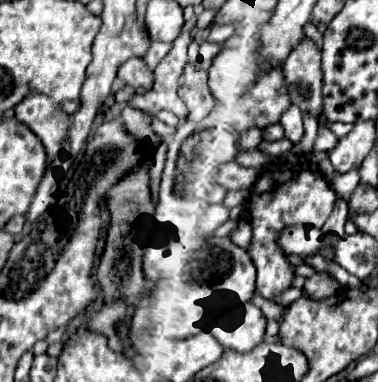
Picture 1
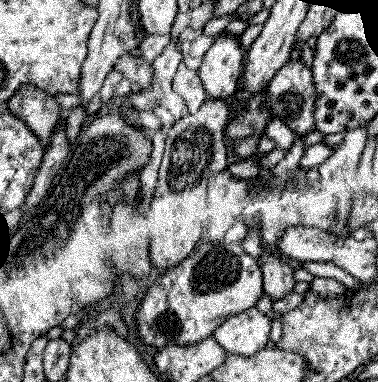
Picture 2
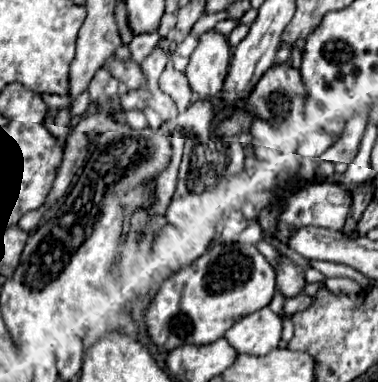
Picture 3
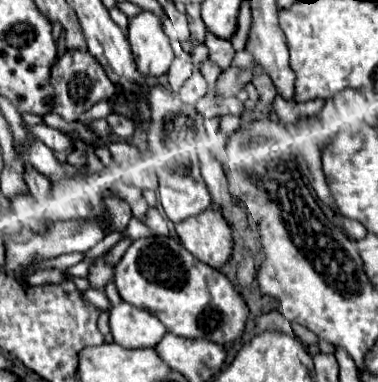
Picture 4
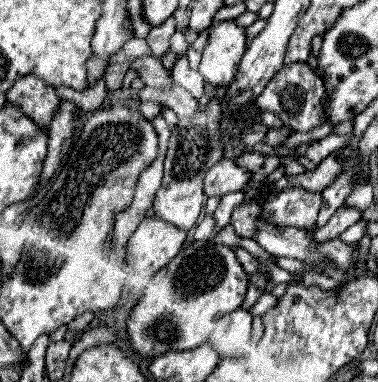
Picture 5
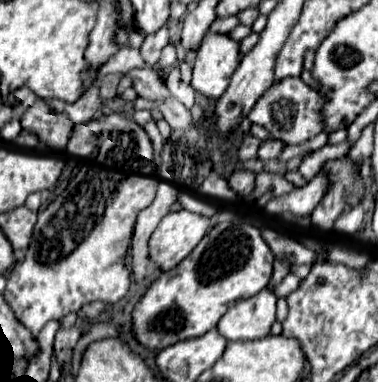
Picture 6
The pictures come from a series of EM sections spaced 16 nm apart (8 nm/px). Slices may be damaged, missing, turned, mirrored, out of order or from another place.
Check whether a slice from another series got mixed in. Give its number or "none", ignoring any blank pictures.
none

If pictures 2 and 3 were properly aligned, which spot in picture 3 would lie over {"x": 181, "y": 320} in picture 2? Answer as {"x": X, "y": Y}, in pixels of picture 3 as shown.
{"x": 193, "y": 320}

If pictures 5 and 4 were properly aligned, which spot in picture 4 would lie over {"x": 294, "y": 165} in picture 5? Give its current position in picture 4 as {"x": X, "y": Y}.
{"x": 78, "y": 154}

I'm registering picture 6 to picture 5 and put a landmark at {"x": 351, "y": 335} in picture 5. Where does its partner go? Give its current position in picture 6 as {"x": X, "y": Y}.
{"x": 376, "y": 316}

